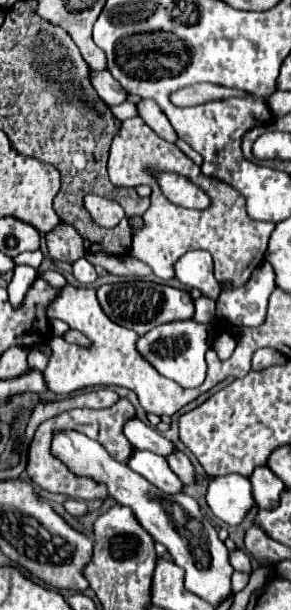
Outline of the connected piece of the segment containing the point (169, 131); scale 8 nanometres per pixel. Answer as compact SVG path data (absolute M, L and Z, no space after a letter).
M140 100L138 114L160 138L164 138L168 142L176 142L178 140L178 136L176 136L174 128L170 126L166 114L158 108L158 104L154 104L154 100Z

